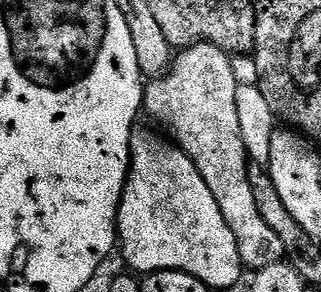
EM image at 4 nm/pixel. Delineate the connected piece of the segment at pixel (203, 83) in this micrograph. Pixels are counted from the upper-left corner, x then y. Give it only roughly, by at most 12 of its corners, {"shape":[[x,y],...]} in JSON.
{"shape":[[181,50],[143,110],[210,185],[241,264],[281,262],[238,123],[230,55]]}

